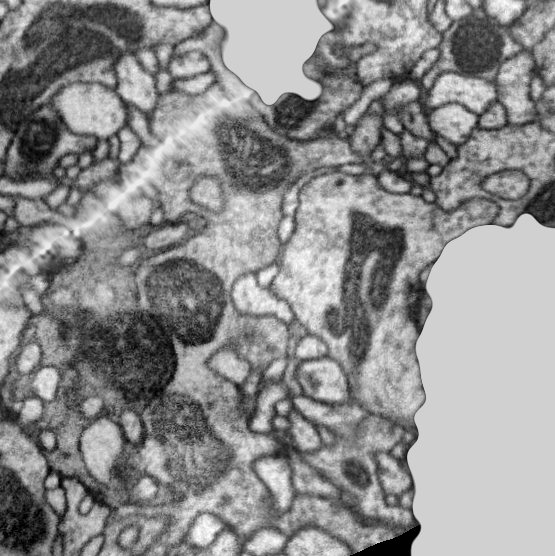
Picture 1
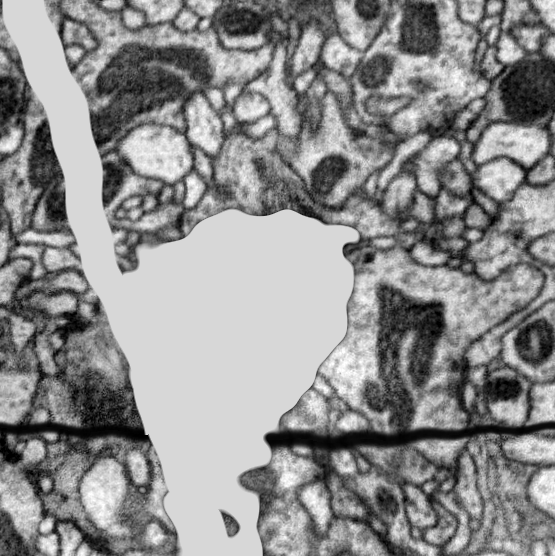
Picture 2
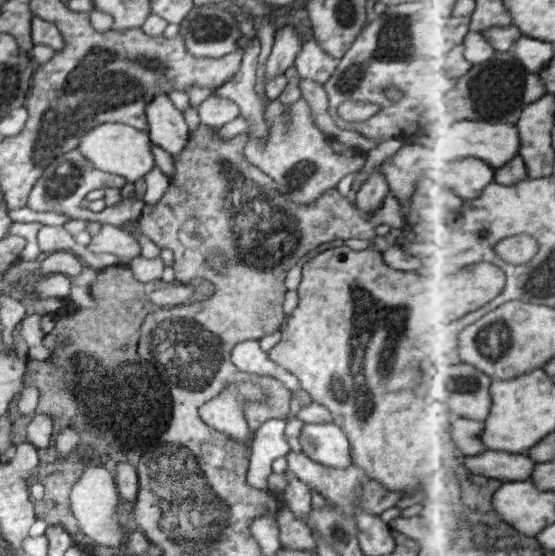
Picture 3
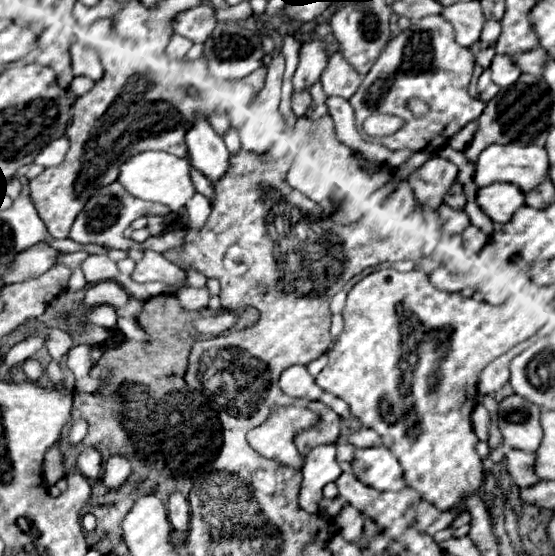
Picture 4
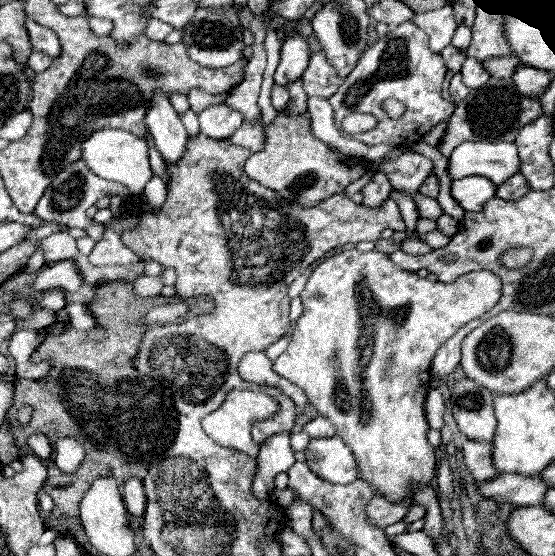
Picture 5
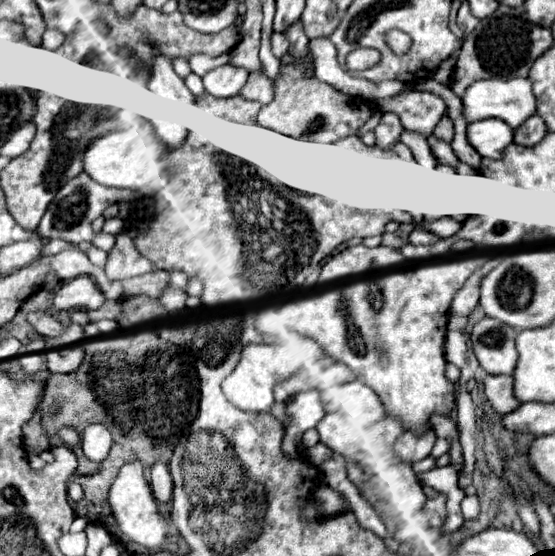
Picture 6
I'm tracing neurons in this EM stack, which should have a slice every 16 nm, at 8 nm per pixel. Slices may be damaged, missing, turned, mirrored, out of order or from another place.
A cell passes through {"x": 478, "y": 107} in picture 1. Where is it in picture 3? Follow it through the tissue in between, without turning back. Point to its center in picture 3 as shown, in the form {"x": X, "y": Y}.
{"x": 496, "y": 144}

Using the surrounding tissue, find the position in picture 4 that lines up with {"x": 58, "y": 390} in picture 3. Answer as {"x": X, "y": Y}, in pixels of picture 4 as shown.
{"x": 106, "y": 420}

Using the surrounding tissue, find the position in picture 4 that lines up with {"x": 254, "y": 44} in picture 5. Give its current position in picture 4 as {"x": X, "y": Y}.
{"x": 273, "y": 50}

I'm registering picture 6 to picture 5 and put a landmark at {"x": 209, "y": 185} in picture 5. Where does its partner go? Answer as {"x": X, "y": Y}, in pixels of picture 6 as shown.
{"x": 217, "y": 168}

